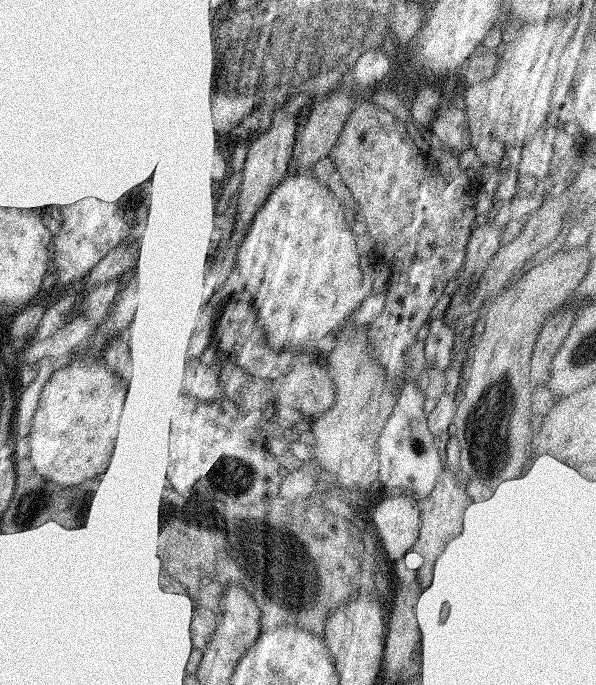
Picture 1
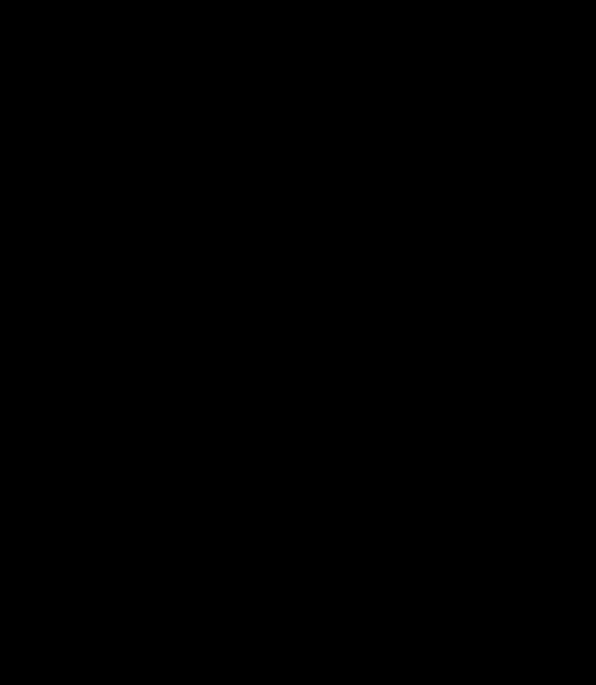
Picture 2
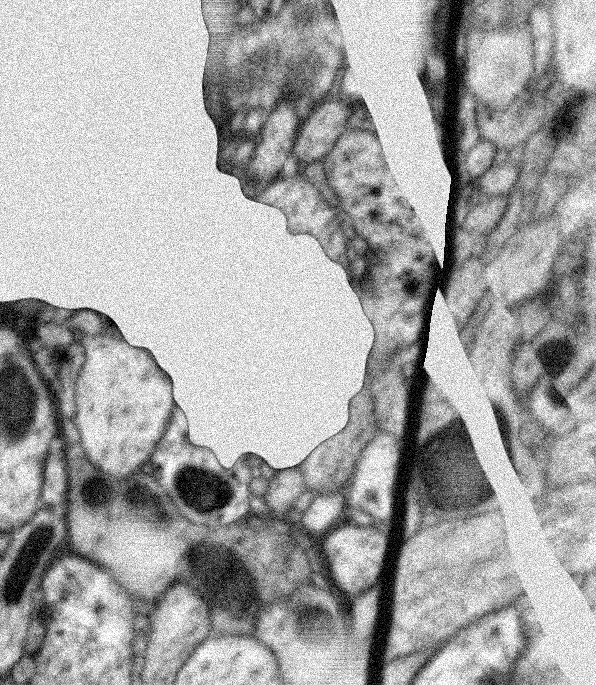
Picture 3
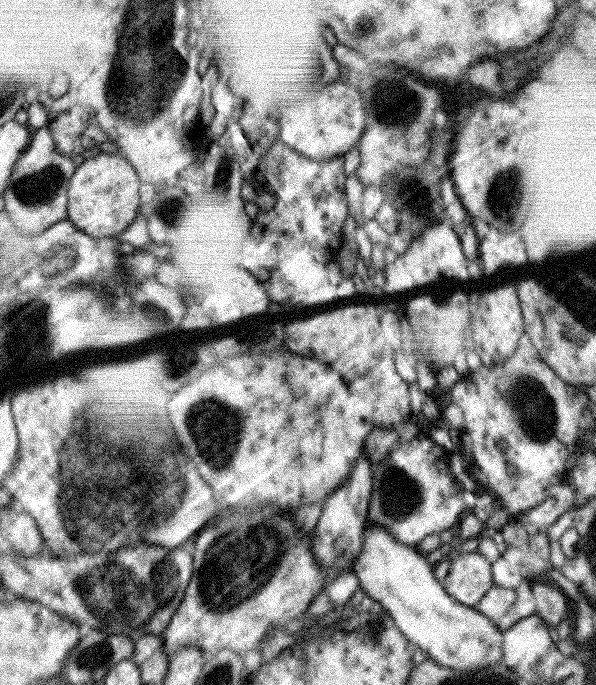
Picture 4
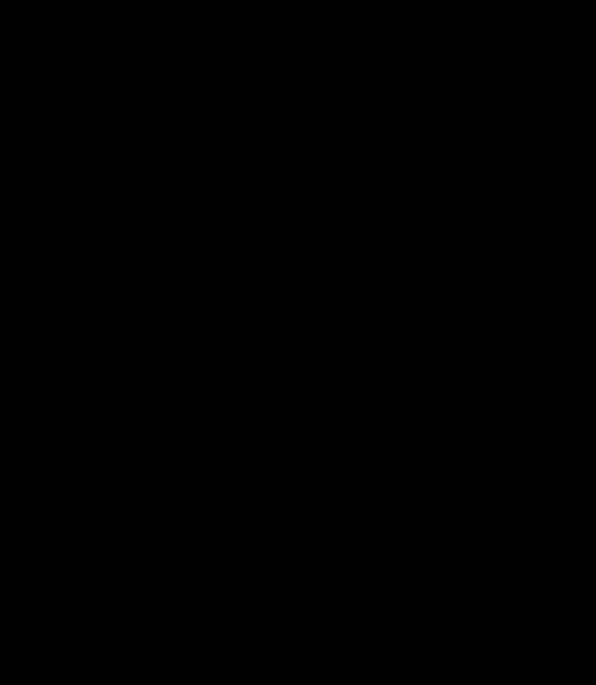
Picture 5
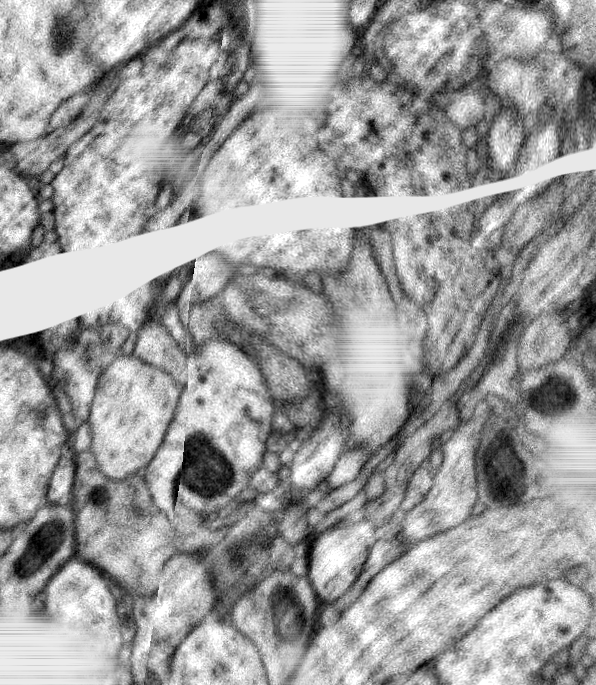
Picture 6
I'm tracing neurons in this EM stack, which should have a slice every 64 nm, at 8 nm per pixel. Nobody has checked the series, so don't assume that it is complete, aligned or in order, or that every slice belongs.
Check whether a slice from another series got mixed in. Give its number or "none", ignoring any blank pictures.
4

